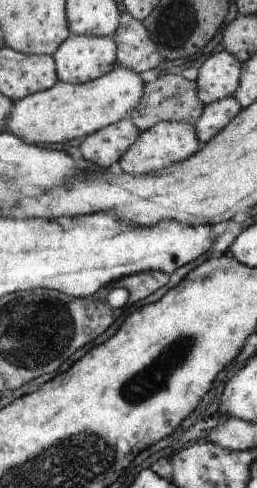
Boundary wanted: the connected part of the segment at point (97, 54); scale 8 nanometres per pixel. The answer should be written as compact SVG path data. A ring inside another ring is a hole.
M70 35L53 59L58 80L66 84L92 82L118 63L117 48L110 36Z

